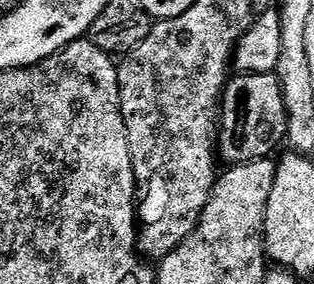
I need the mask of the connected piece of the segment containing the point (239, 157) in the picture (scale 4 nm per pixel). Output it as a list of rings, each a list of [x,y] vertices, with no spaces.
[[[239,74],[228,81],[223,90],[219,112],[217,154],[231,166],[271,158],[287,136],[287,113],[281,84],[275,74]]]

